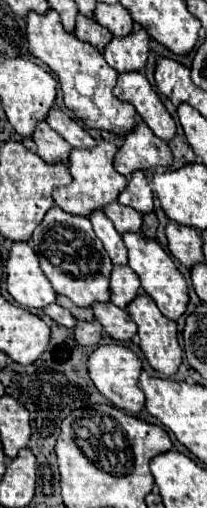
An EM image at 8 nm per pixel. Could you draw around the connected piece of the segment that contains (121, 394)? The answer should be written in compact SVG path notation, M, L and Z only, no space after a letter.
M103 344L97 346L93 350L93 354L89 356L87 362L89 368L89 376L93 380L93 384L97 386L97 390L109 398L109 402L129 414L137 414L143 404L145 404L145 396L143 392L137 388L137 380L139 380L139 372L141 372L141 360L137 358L135 352L131 352L129 348L121 346L121 344Z

